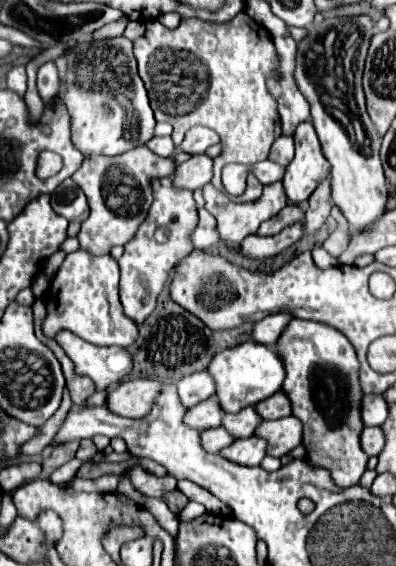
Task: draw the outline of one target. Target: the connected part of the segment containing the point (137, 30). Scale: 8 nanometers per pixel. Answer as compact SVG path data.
M129 21L123 36L134 41L136 38L143 36L146 32L146 26L144 22Z

